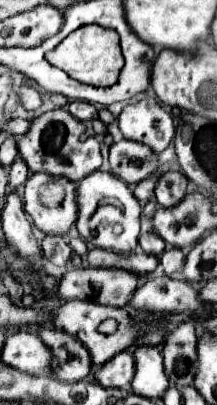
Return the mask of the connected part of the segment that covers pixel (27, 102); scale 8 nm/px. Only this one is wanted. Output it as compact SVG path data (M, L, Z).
M22 88L18 94L18 102L26 110L38 110L42 106L42 98L40 98L36 88Z

